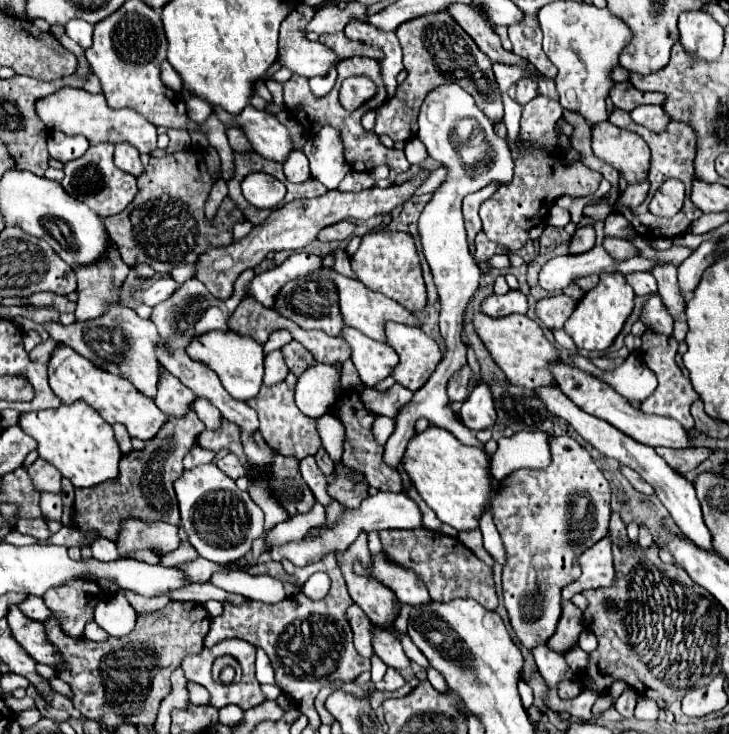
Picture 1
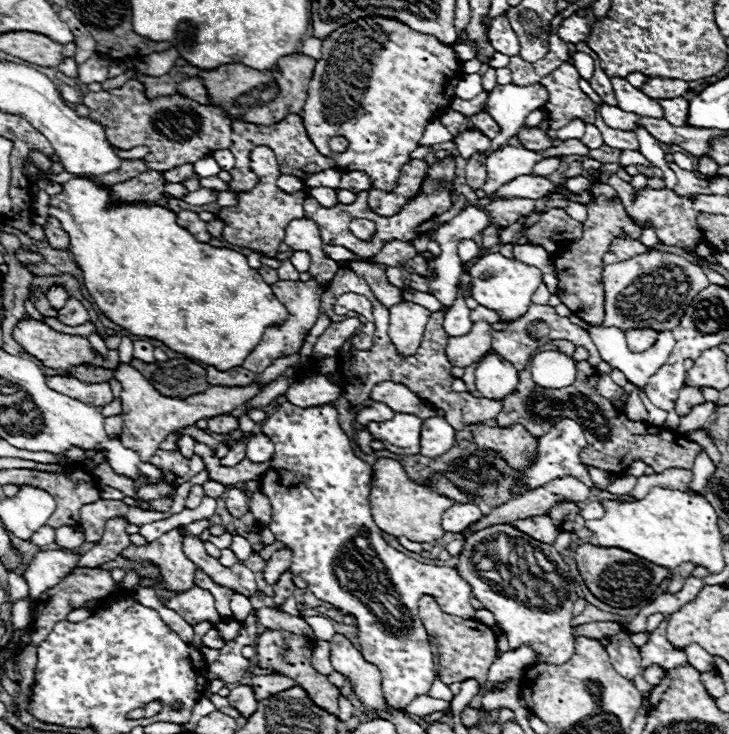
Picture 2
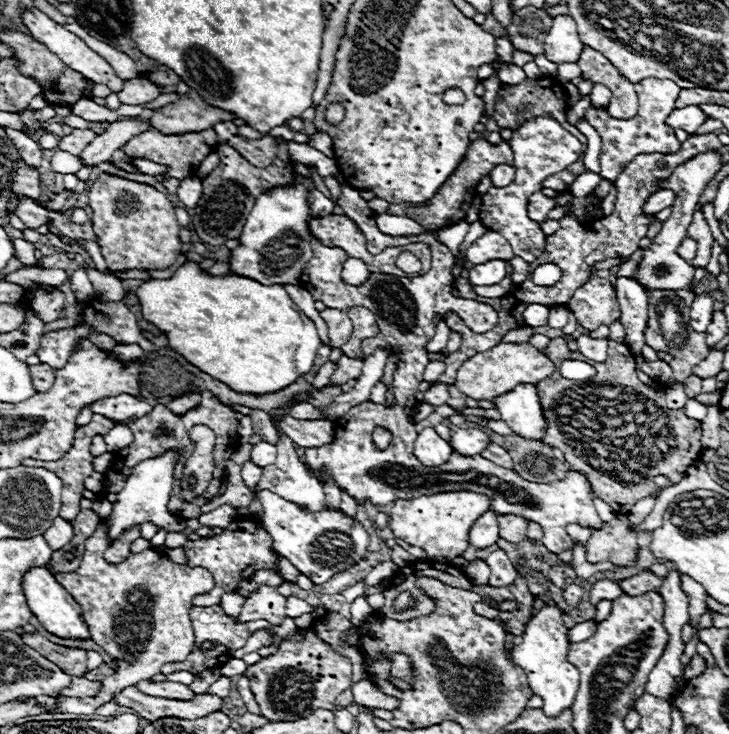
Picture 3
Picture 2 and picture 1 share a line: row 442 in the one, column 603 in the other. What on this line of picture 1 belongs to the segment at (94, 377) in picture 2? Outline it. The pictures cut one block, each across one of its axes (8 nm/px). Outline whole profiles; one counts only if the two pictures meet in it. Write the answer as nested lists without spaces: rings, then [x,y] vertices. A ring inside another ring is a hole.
[[[610,122],[594,128],[592,150],[598,158],[622,172],[628,184],[634,184],[634,180],[640,180],[650,170],[650,148],[646,142],[638,134]]]

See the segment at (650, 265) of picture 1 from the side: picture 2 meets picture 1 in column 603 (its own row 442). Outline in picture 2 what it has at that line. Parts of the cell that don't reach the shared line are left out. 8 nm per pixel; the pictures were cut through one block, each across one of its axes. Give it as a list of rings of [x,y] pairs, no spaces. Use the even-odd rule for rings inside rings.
[[[258,432],[258,434],[252,434],[246,442],[246,456],[252,460],[252,462],[266,462],[270,460],[274,454],[274,442]]]

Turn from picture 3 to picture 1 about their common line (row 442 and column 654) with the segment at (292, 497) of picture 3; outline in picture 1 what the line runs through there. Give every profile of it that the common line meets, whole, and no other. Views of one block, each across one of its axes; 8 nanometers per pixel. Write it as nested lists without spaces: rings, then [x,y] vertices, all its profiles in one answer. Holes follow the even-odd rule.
[[[634,272],[634,274],[626,276],[626,280],[634,288],[636,296],[652,296],[652,294],[656,294],[656,278],[652,274]]]

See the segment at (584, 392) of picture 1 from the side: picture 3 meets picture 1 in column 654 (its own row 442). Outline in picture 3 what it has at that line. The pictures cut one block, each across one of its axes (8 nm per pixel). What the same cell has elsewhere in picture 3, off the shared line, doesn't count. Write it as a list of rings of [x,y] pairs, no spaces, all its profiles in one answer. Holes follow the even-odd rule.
[[[424,428],[414,444],[414,456],[424,466],[442,466],[448,462],[452,448],[446,440],[442,440],[434,428]]]

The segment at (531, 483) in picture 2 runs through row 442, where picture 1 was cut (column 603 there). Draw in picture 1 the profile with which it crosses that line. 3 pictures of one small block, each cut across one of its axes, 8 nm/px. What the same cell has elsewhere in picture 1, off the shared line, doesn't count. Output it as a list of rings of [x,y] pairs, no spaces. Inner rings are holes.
[[[610,536],[602,538],[598,544],[588,548],[580,556],[580,566],[582,566],[582,576],[562,590],[564,600],[570,600],[578,592],[584,592],[584,590],[590,590],[590,588],[610,586],[614,582]]]

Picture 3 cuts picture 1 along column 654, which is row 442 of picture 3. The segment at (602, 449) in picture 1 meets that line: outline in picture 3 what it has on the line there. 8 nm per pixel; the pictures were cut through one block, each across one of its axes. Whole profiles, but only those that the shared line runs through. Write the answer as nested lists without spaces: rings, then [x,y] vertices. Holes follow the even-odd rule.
[[[466,428],[452,432],[452,448],[458,454],[482,454],[492,438],[480,428]]]

